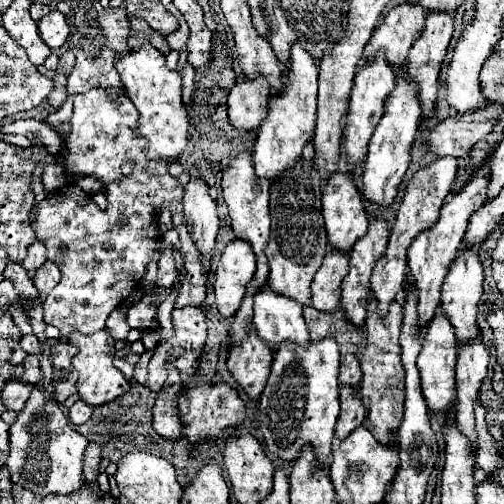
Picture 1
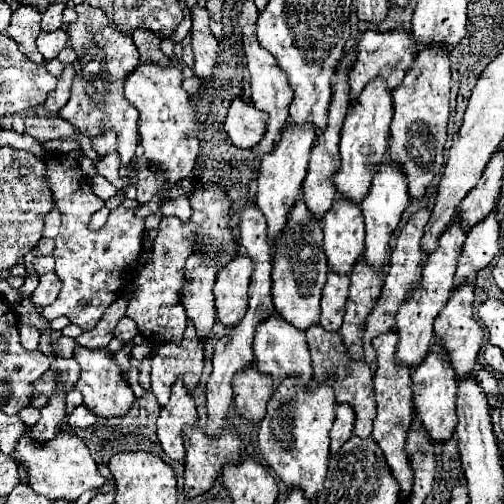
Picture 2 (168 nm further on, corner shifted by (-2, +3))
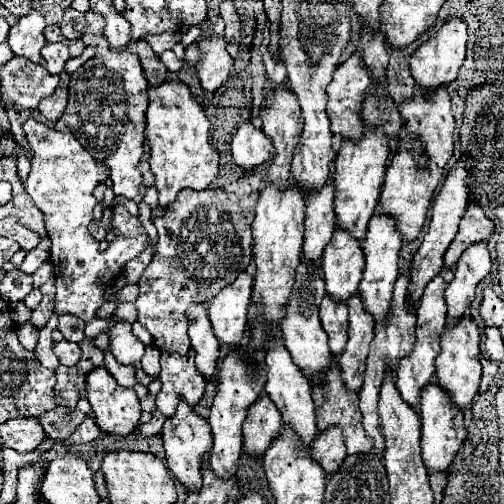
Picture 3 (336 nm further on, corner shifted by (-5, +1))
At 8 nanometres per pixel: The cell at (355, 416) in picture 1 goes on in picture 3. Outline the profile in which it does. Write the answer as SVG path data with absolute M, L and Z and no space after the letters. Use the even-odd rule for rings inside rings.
M328 428L328 432L320 432L312 442L312 456L322 464L328 474L336 472L342 460L346 458L340 428Z

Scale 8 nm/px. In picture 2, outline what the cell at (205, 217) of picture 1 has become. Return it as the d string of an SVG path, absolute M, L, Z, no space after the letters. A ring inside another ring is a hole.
M193 252L185 266L185 288L181 304L187 318L197 328L197 338L207 340L215 324L213 314L213 282L215 282L215 262L211 262L203 252Z

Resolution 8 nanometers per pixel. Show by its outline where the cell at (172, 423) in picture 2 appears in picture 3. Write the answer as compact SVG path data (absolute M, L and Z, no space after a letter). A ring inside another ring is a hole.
M180 400L176 414L170 416L164 422L162 428L162 440L164 440L164 452L166 452L166 464L174 472L174 476L188 488L198 490L202 486L202 456L212 448L212 436L210 436L210 424L206 418L202 418L198 412L194 412L188 402Z

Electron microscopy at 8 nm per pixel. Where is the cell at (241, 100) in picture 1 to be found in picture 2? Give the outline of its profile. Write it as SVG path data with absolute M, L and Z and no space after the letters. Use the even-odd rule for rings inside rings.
M243 98L233 100L227 120L225 120L225 132L229 134L229 140L237 148L253 148L267 130L267 114L259 112L253 104L243 102Z

